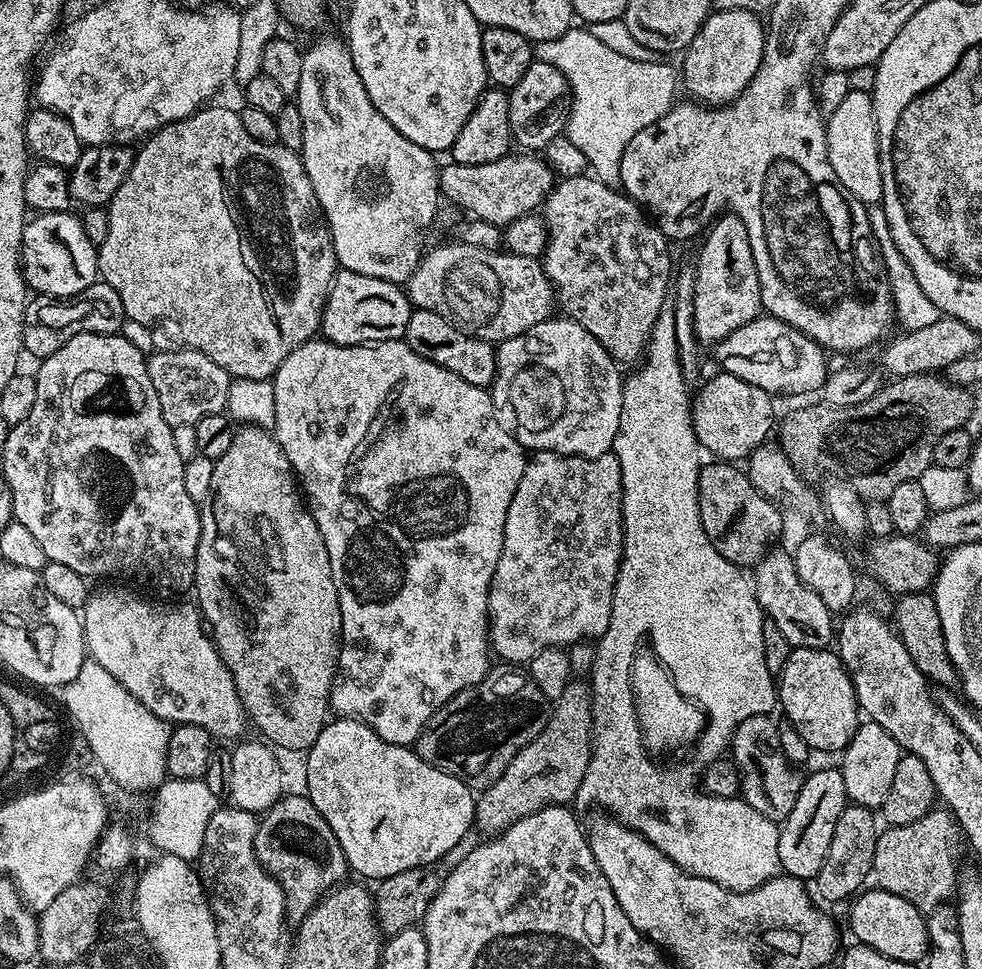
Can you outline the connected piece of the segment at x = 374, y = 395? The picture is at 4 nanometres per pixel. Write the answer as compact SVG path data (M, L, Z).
M313 338L290 353L286 362L278 366L271 382L274 386L274 435L296 473L306 507L322 534L322 542L326 542L330 570L338 590L342 614L340 662L336 665L336 677L332 683L331 711L340 718L362 721L374 730L374 734L378 734L380 740L415 745L425 722L446 701L477 684L490 671L488 591L502 554L510 501L514 499L514 490L518 490L522 470L528 465L526 449L516 441L506 424L504 428L503 422L496 417L498 408L492 403L492 393L488 388L474 386L466 382L466 378L458 378L458 374L414 354L403 338L354 346L331 344L329 340Z

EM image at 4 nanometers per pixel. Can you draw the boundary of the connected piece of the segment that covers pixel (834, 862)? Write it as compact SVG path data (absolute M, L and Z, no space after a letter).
M851 802L845 804L842 814L838 814L834 838L830 838L830 850L826 850L826 862L822 862L822 870L818 870L814 881L814 887L820 891L822 899L832 904L839 900L851 901L869 883L867 880L872 876L874 846L878 835L876 820L878 824L878 816L873 809Z

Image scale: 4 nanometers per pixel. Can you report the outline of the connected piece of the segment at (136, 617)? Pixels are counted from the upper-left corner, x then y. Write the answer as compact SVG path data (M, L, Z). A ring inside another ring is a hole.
M115 587L105 588L108 588L105 592L93 591L82 609L87 655L96 660L102 670L114 674L114 678L118 678L118 682L122 682L122 686L126 686L126 690L130 690L130 694L134 694L134 698L138 698L138 702L146 706L146 710L167 720L169 725L202 726L202 730L206 730L214 738L220 739L221 736L224 740L235 741L243 737L244 724L246 728L244 707L238 698L238 690L234 686L230 670L222 662L211 635L202 627L201 613L191 603L167 608L164 604L155 604L152 600L135 596L140 594L132 590L115 592L112 589Z

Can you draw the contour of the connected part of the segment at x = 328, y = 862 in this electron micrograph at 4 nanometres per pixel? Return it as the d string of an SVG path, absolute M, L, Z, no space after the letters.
M285 794L273 808L259 817L254 838L254 854L258 862L282 886L284 891L284 911L287 919L300 921L316 903L332 891L349 875L348 859L334 838L334 830L318 814L318 810L308 801L307 795Z

